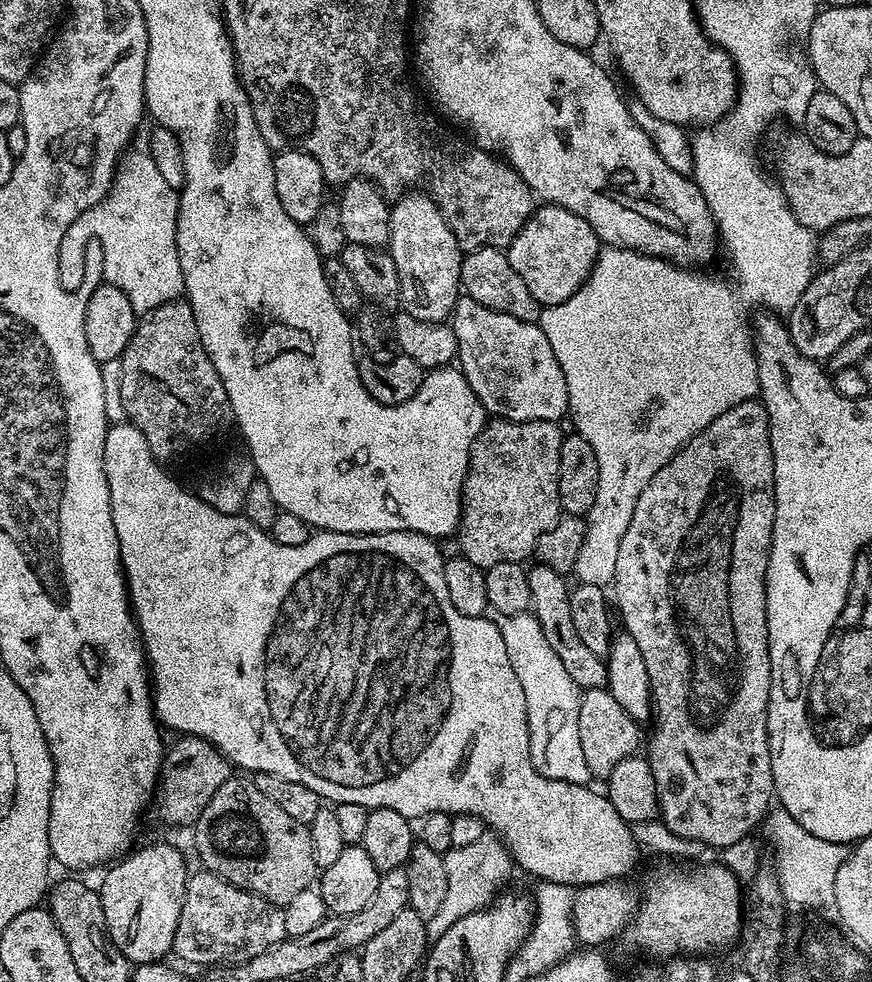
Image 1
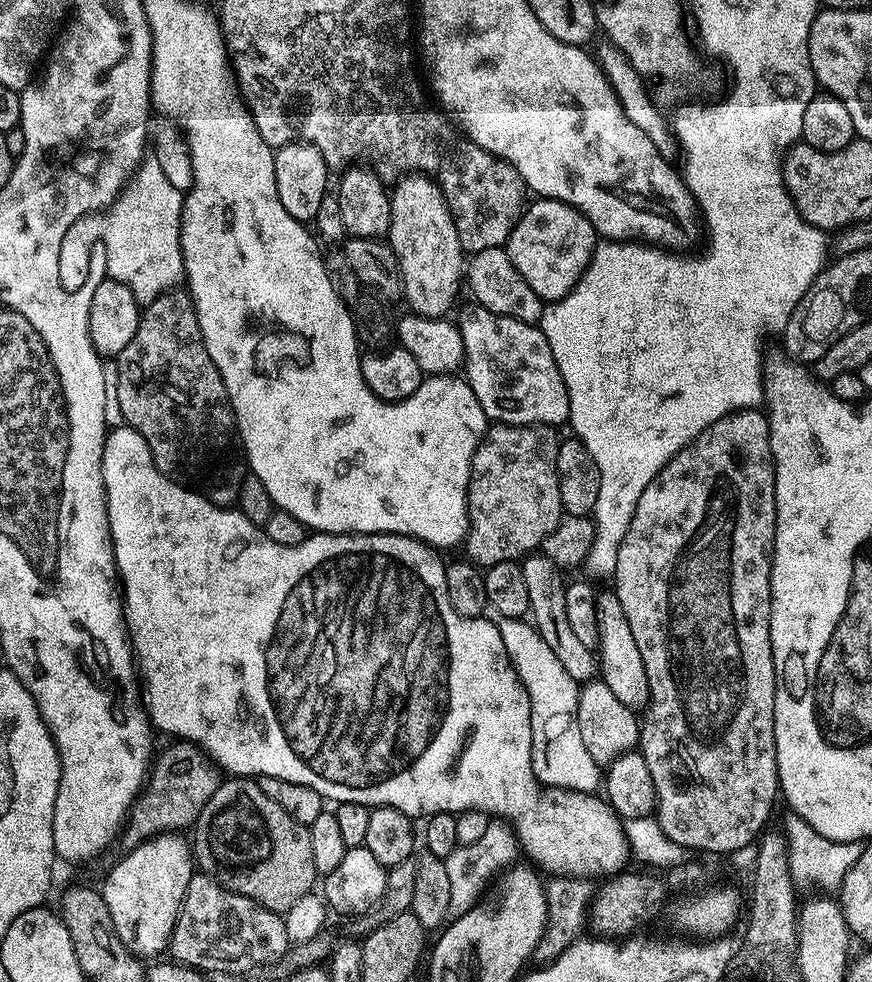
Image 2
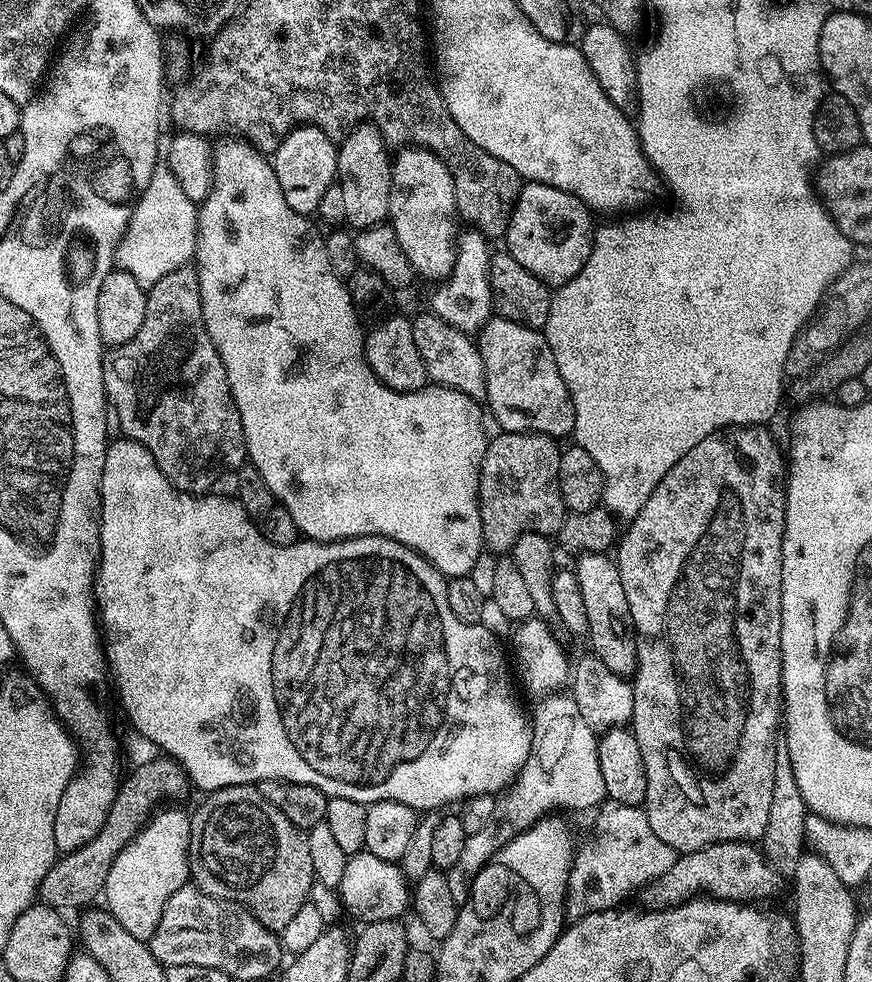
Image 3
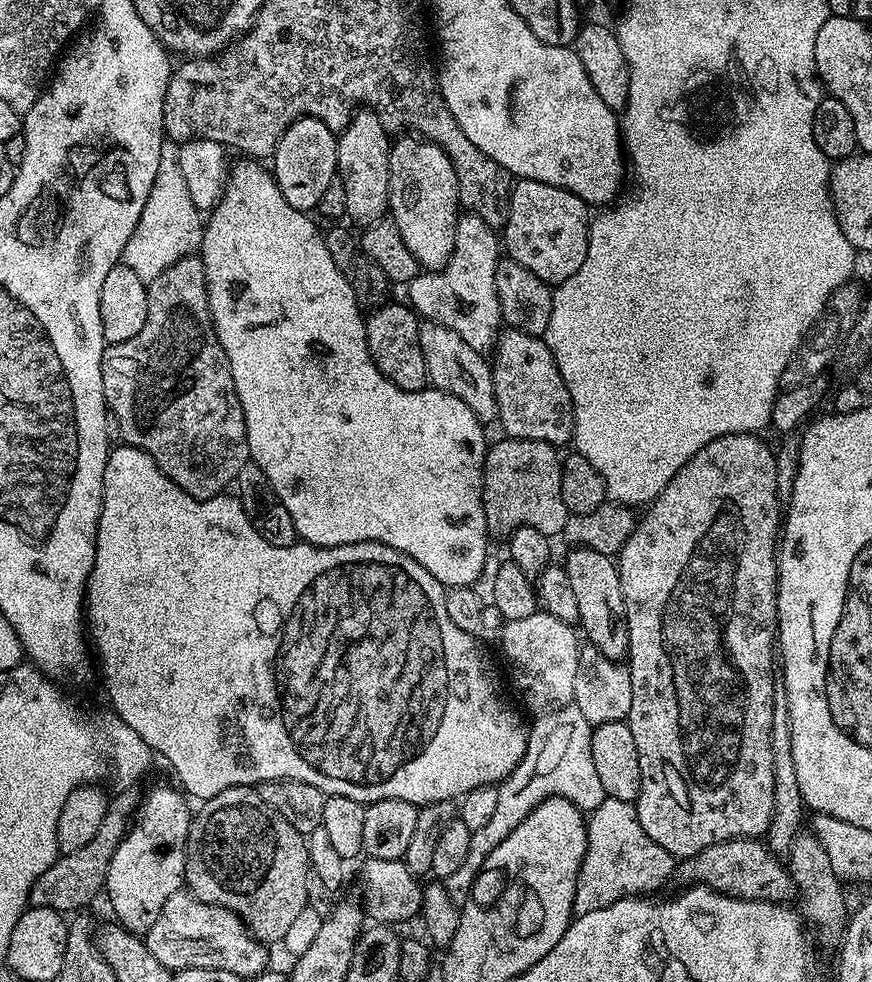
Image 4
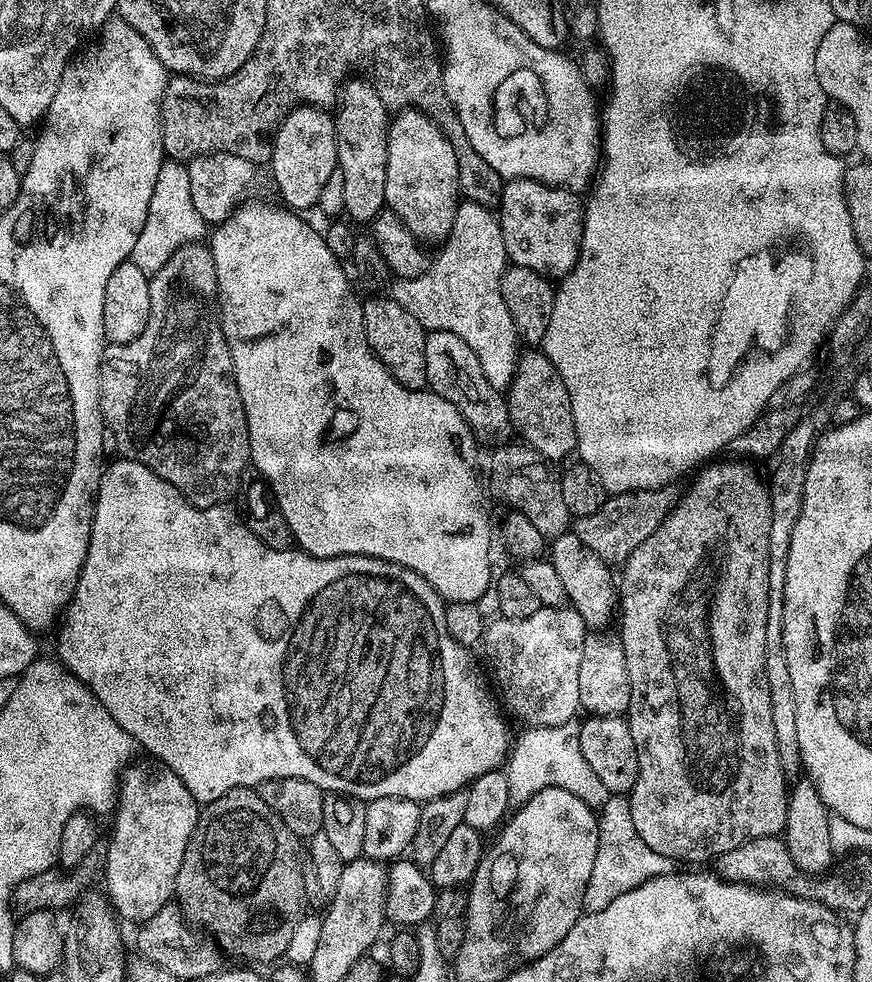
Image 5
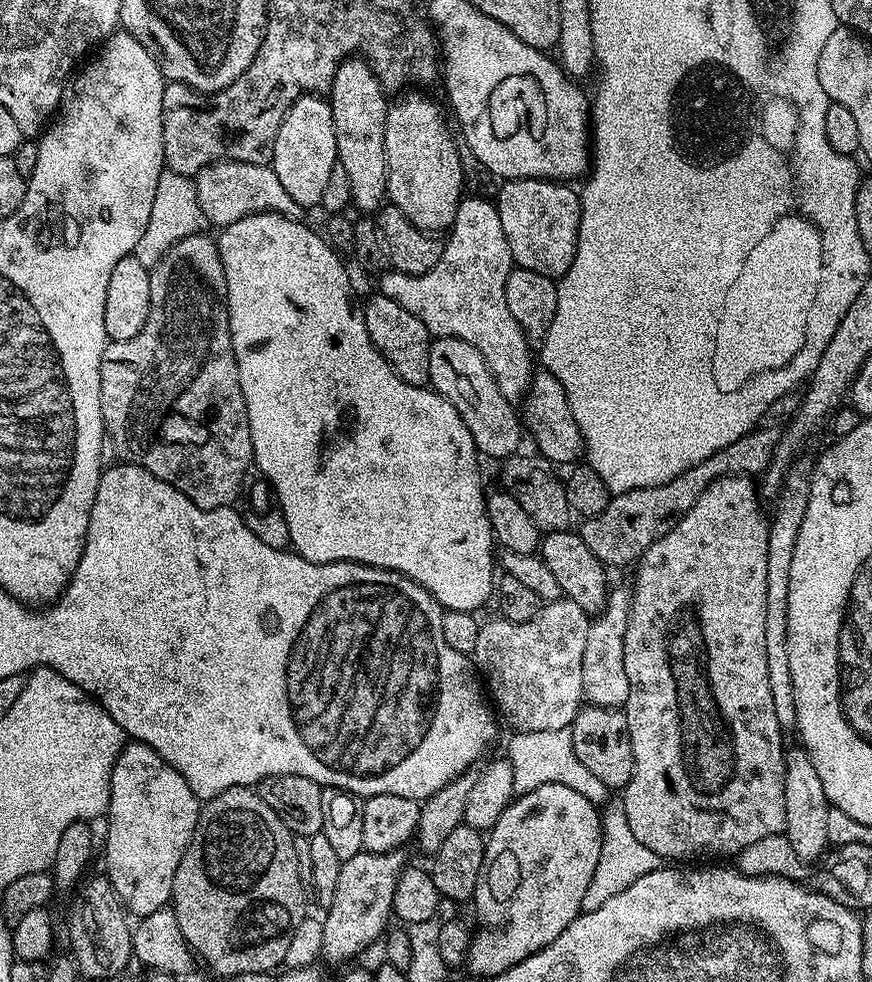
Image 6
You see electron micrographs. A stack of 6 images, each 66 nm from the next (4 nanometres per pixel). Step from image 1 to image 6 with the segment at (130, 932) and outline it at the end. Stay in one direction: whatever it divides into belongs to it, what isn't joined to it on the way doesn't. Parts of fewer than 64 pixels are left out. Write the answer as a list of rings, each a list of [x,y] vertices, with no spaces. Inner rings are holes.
[[[125,743],[112,771],[104,864],[121,904],[133,917],[154,914],[171,901],[174,874],[178,874],[178,862],[182,862],[192,840],[201,807],[202,801],[186,786],[186,778],[154,749]]]

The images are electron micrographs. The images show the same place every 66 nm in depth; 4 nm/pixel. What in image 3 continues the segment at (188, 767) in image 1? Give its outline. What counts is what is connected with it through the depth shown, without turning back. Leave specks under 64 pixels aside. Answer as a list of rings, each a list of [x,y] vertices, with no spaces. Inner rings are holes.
[[[167,754],[157,755],[154,762],[146,762],[145,764],[135,765],[131,769],[133,772],[123,777],[120,787],[116,790],[116,797],[108,811],[106,822],[102,826],[102,830],[98,830],[98,834],[94,834],[94,838],[90,842],[86,842],[81,848],[76,848],[72,852],[63,853],[52,865],[51,870],[46,874],[46,878],[42,878],[38,900],[41,904],[48,905],[49,908],[57,910],[65,910],[64,908],[83,909],[85,906],[91,905],[95,896],[99,897],[104,891],[104,883],[110,874],[110,866],[114,866],[114,858],[133,840],[140,829],[144,827],[146,818],[151,817],[167,800],[180,800],[187,794],[190,789],[190,781],[188,774],[185,772],[181,764],[172,759]]]

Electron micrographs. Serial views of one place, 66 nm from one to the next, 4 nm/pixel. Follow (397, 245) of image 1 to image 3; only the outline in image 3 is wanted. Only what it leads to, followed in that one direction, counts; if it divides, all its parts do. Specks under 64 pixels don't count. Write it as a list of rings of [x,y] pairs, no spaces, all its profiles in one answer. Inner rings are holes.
[[[415,146],[397,151],[392,160],[394,182],[390,186],[388,220],[410,262],[413,273],[424,280],[443,282],[456,264],[458,225],[456,191],[450,170],[436,155]]]

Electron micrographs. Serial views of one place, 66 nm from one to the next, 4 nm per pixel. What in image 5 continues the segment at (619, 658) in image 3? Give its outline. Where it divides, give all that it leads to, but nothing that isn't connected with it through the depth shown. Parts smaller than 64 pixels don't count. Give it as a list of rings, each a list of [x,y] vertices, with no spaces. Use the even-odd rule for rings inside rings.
[[[569,530],[562,535],[555,537],[550,544],[550,559],[554,570],[558,570],[558,578],[562,578],[562,586],[566,586],[566,594],[568,595],[571,607],[582,618],[585,629],[588,630],[604,630],[608,623],[613,623],[614,617],[618,612],[618,584],[612,580],[613,569],[602,558],[598,558],[598,554],[594,554],[594,550],[590,550],[590,546],[586,546],[586,542],[582,542],[582,538],[576,536],[575,531]]]

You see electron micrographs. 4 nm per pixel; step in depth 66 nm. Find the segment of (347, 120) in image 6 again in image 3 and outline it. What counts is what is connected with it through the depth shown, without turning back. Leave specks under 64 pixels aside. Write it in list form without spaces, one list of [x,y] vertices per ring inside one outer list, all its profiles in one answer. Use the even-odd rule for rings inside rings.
[[[370,122],[357,125],[339,141],[336,153],[338,184],[343,193],[345,221],[352,223],[353,229],[375,228],[377,224],[388,220],[390,186],[394,177],[390,152],[388,156],[387,150],[389,151],[384,137]]]

